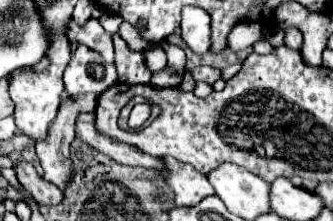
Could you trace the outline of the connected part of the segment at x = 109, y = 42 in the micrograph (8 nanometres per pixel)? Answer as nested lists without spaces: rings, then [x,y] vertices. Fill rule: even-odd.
[[[91,19],[85,27],[75,25],[75,21],[69,23],[69,41],[79,41],[83,45],[87,45],[89,49],[101,53],[105,57],[105,61],[113,63],[113,35],[105,33],[105,29],[101,27],[101,23],[97,19]]]

